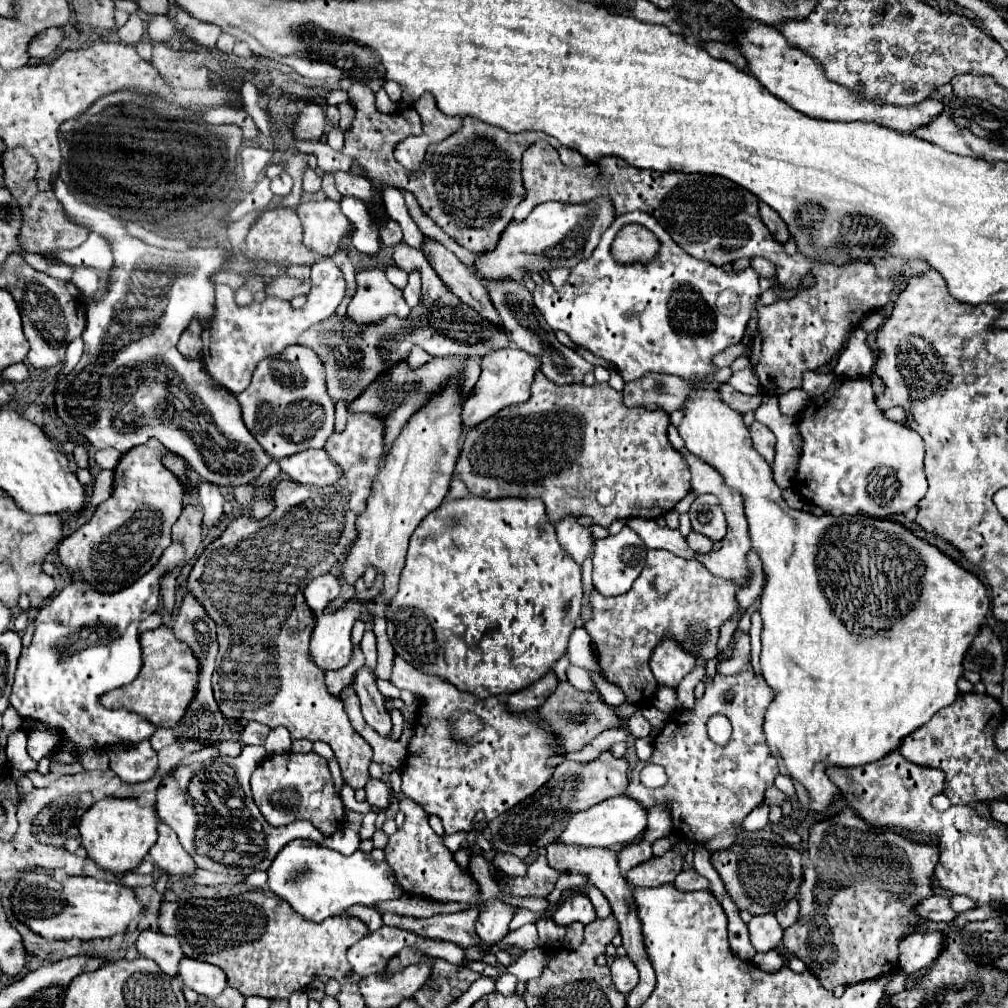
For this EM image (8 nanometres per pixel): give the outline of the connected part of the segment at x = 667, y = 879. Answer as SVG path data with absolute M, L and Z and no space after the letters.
M669 850L667 854L653 856L651 860L629 870L627 882L635 888L663 886L663 884L671 884L681 870L683 870L683 858Z

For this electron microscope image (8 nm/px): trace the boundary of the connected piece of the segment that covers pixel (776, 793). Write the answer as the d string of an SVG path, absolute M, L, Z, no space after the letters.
M771 786L767 792L765 792L765 802L767 804L777 804L777 806L781 806L783 802L787 802L789 798L779 790L779 788L775 788L775 786Z

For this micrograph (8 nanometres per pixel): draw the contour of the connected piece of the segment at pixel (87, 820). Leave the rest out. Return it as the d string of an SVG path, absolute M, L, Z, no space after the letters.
M101 798L81 816L79 832L81 844L97 866L111 874L123 874L133 870L155 844L157 812L155 806L141 806L137 798Z

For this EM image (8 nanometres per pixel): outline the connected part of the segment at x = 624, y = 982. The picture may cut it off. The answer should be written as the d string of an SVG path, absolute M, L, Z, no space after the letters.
M627 956L615 958L615 962L611 964L611 976L613 976L615 988L619 988L619 992L623 994L629 994L631 988L635 988L639 982L639 970Z

